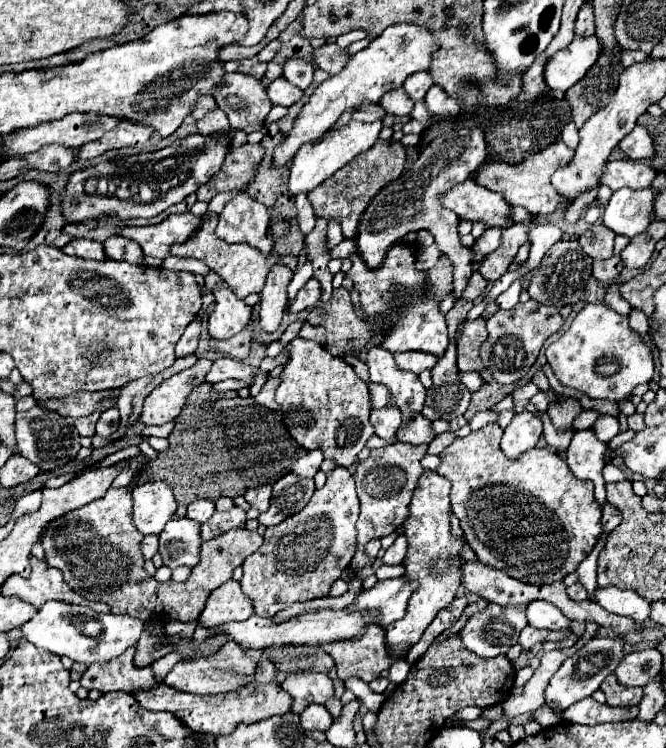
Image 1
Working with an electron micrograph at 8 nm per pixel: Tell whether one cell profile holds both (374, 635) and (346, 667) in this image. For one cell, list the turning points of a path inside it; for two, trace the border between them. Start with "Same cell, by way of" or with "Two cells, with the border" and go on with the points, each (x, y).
Same cell, by way of (356, 647)

